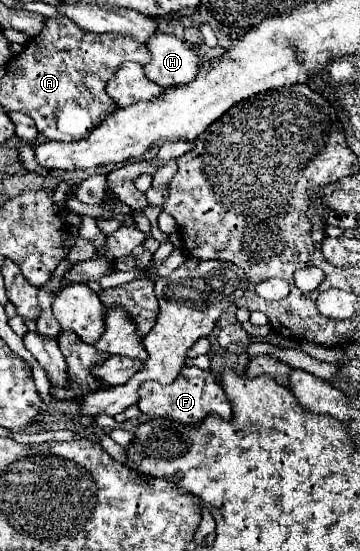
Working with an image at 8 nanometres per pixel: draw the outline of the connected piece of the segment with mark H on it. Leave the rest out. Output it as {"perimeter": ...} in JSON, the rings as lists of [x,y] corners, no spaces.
{"perimeter":[[[158,31],[148,39],[146,47],[152,59],[142,69],[144,75],[156,85],[166,89],[172,85],[190,83],[198,75],[202,63],[200,53],[176,35],[164,35]]]}

